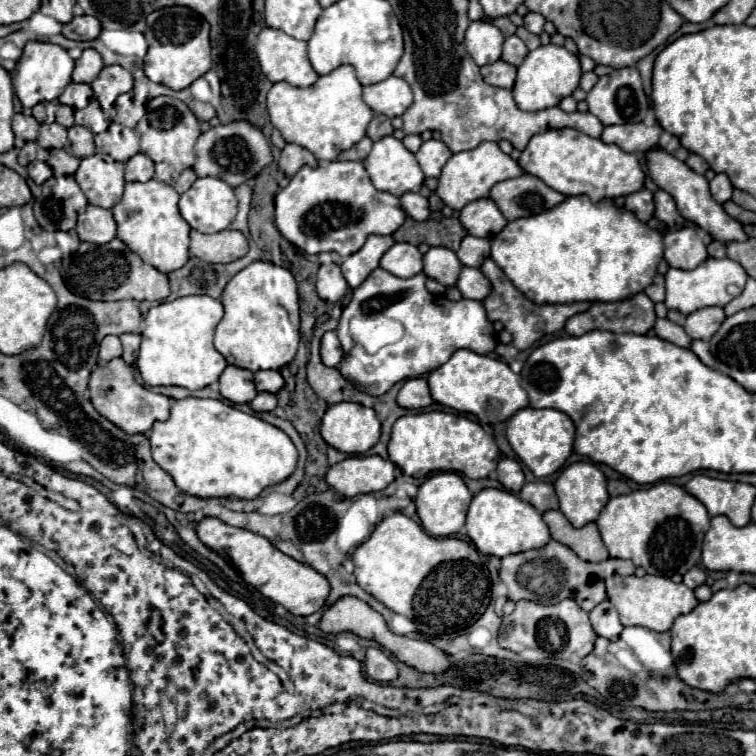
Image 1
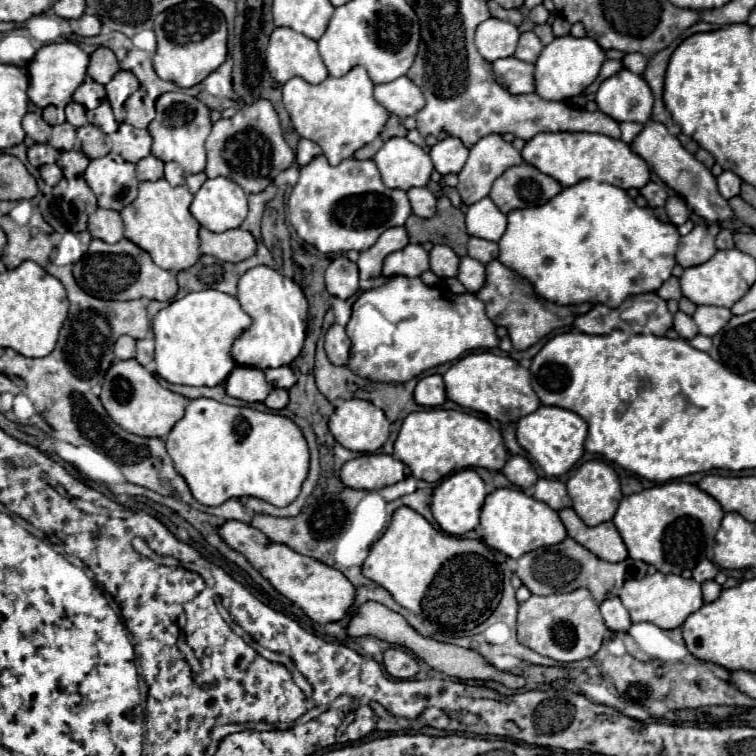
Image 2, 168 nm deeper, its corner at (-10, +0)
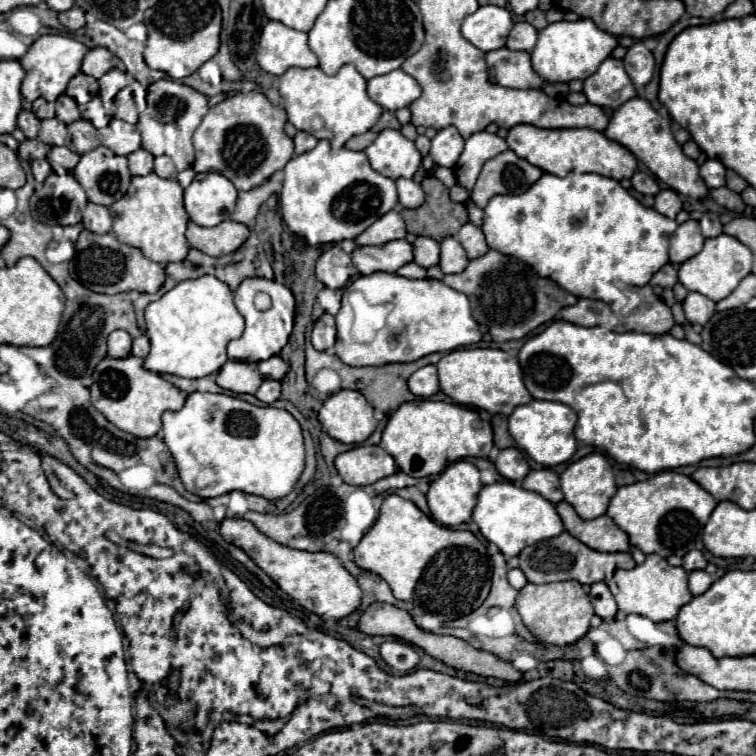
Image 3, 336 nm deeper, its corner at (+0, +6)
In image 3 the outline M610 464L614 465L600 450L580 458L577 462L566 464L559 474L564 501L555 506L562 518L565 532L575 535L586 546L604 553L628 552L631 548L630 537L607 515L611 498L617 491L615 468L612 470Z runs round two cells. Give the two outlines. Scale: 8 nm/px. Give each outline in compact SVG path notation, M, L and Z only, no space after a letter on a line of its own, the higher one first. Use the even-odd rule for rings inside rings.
M599 450L580 458L577 462L566 464L562 468L563 472L559 474L564 501L571 504L573 510L583 520L592 520L607 515L611 498L614 497L617 491L615 468L612 470L610 464L614 465L612 460Z
M563 501L555 506L562 518L565 532L575 535L575 538L580 539L586 546L604 553L630 551L630 537L610 516L583 520L568 502Z

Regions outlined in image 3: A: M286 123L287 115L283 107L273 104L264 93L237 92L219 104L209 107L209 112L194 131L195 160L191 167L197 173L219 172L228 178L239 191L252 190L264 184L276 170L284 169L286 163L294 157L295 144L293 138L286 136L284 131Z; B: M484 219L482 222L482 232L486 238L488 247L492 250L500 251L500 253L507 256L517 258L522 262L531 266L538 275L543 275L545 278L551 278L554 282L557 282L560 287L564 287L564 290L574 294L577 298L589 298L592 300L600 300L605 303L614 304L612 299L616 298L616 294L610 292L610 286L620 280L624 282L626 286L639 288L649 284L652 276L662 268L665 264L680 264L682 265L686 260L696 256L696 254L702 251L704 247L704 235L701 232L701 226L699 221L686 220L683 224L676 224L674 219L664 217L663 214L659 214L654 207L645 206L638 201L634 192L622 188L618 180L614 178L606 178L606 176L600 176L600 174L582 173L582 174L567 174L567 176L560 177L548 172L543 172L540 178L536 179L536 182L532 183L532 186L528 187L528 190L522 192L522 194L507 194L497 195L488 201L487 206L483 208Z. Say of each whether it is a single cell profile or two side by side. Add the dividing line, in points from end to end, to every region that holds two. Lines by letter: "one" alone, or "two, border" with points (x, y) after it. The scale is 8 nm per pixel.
A: one
B: two, border (679, 225), (668, 240), (669, 262)

